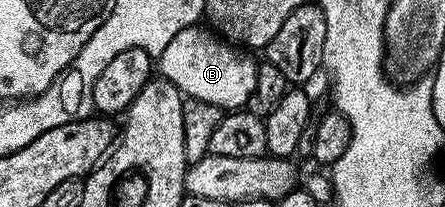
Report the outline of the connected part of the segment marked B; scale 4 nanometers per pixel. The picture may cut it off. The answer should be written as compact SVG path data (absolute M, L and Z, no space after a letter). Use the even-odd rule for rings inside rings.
M202 25L186 26L157 56L157 70L162 77L179 89L179 93L187 98L196 98L205 104L218 106L220 111L230 112L246 107L251 101L255 85L257 84L257 72L259 66L250 58L250 53L236 48L232 43L224 40L218 33L210 29L202 30Z

